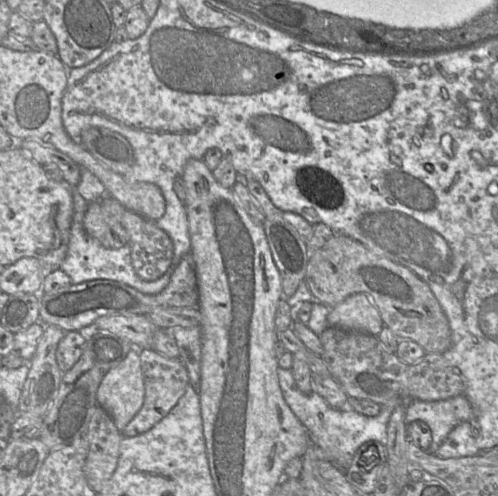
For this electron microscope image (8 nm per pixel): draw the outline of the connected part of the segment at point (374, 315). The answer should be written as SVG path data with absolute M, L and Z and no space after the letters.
M356 293L329 308L328 325L379 335L384 323L372 300L363 293Z

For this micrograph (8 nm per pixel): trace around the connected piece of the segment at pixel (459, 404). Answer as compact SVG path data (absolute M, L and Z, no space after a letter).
M464 395L439 401L415 399L405 409L406 426L416 420L426 423L431 431L431 445L424 451L435 453L458 424L474 420L474 411Z

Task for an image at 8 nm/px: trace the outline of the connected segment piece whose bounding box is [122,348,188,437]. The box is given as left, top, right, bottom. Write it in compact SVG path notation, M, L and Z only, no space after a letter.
M151 348L138 350L144 379L144 402L139 412L122 431L123 437L134 437L151 429L178 403L188 385L188 371L180 359L165 357Z

